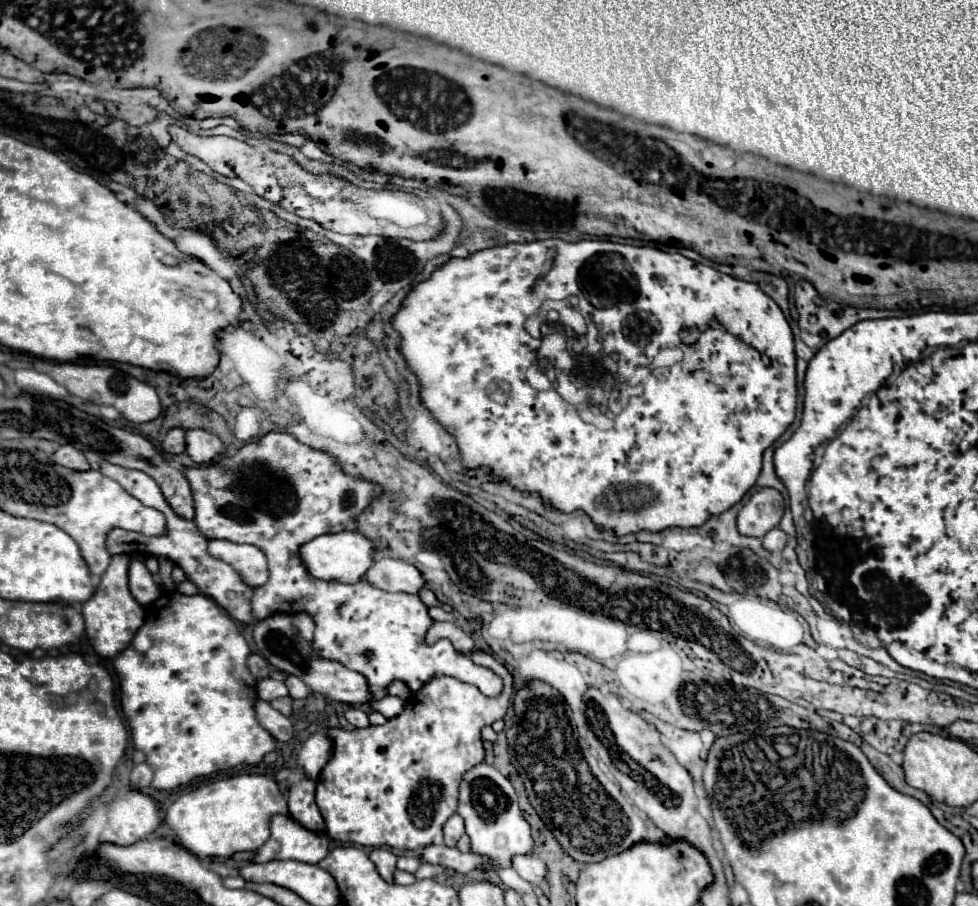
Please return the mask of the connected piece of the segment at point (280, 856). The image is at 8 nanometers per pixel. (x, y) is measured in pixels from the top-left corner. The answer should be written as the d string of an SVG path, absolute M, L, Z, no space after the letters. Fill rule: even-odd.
M274 816L270 824L270 838L252 856L252 862L270 860L298 860L318 864L326 858L330 840L322 834L310 832L290 816Z

